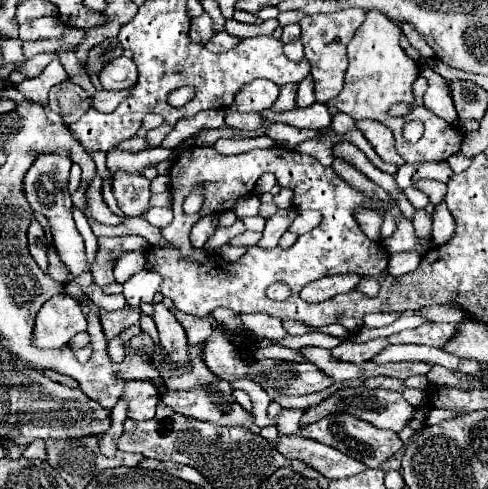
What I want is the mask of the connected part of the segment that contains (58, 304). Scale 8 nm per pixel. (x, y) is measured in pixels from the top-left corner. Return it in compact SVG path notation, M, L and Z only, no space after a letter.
M57 294L37 312L33 344L39 348L61 348L83 330L87 330L87 316L83 316L81 304L69 294Z

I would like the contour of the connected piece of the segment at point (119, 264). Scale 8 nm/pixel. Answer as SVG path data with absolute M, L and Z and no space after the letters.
M135 250L135 252L123 252L117 260L115 260L115 280L119 284L123 284L125 280L129 280L135 272L145 268L145 252L143 250Z

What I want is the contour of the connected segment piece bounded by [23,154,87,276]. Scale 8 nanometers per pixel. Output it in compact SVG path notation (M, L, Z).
M41 154L33 166L29 168L25 182L23 182L23 190L25 196L31 204L31 208L35 212L41 212L49 218L51 222L51 232L53 232L53 242L55 248L61 256L61 260L69 266L73 276L79 276L81 272L87 270L87 260L85 260L85 244L83 244L83 236L79 234L75 220L73 220L73 204L71 204L71 194L67 192L67 180L69 180L69 168L71 168L71 158L63 156L63 154Z

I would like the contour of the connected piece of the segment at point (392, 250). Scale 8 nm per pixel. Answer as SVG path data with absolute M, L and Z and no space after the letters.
M401 218L399 224L397 224L397 230L393 232L393 236L387 238L385 250L387 250L389 254L397 254L397 252L417 252L417 254L425 256L427 250L429 250L429 246L423 246L423 244L419 242L419 238L417 238L417 234L415 234L415 230L413 230L411 220Z

